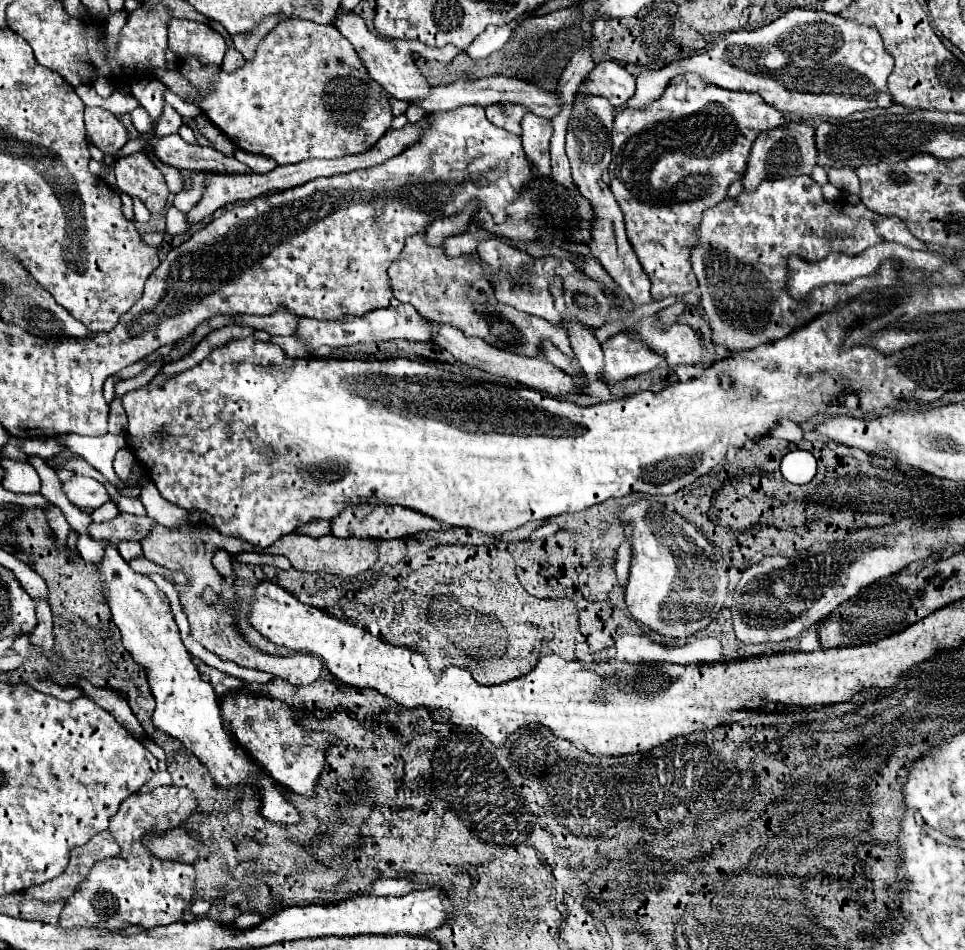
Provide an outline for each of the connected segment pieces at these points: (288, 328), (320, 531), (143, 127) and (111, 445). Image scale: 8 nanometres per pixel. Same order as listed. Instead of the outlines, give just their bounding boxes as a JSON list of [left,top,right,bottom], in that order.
[[236,308,298,336],[295,519,331,537],[132,106,154,132],[64,434,126,490]]

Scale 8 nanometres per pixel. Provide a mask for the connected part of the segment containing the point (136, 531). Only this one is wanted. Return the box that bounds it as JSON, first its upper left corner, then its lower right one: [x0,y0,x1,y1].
[88,514,156,544]

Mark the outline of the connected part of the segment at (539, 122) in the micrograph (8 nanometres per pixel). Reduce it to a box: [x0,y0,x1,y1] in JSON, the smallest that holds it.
[522,114,552,180]

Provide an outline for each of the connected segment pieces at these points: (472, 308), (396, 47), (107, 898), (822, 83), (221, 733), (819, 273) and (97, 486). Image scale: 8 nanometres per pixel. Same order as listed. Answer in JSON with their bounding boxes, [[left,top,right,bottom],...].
[[388,234,574,360],[334,10,460,102],[60,786,198,930],[628,8,894,120],[98,546,300,826],[788,242,944,300],[64,476,110,508]]

